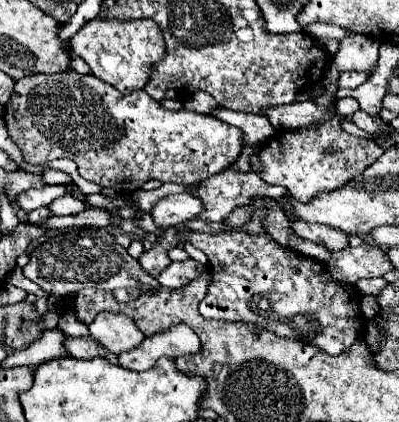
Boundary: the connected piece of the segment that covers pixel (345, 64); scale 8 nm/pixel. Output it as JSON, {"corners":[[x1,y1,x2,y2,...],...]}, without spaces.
{"corners":[[349,31,347,37,343,37,339,41,339,51,333,55,327,71,325,71,325,93,315,99,317,105,327,107,329,105,329,97,335,95,337,91,337,77,343,71,365,71,365,73,373,73,373,67,379,59,379,41,363,35,363,33,355,33]]}

